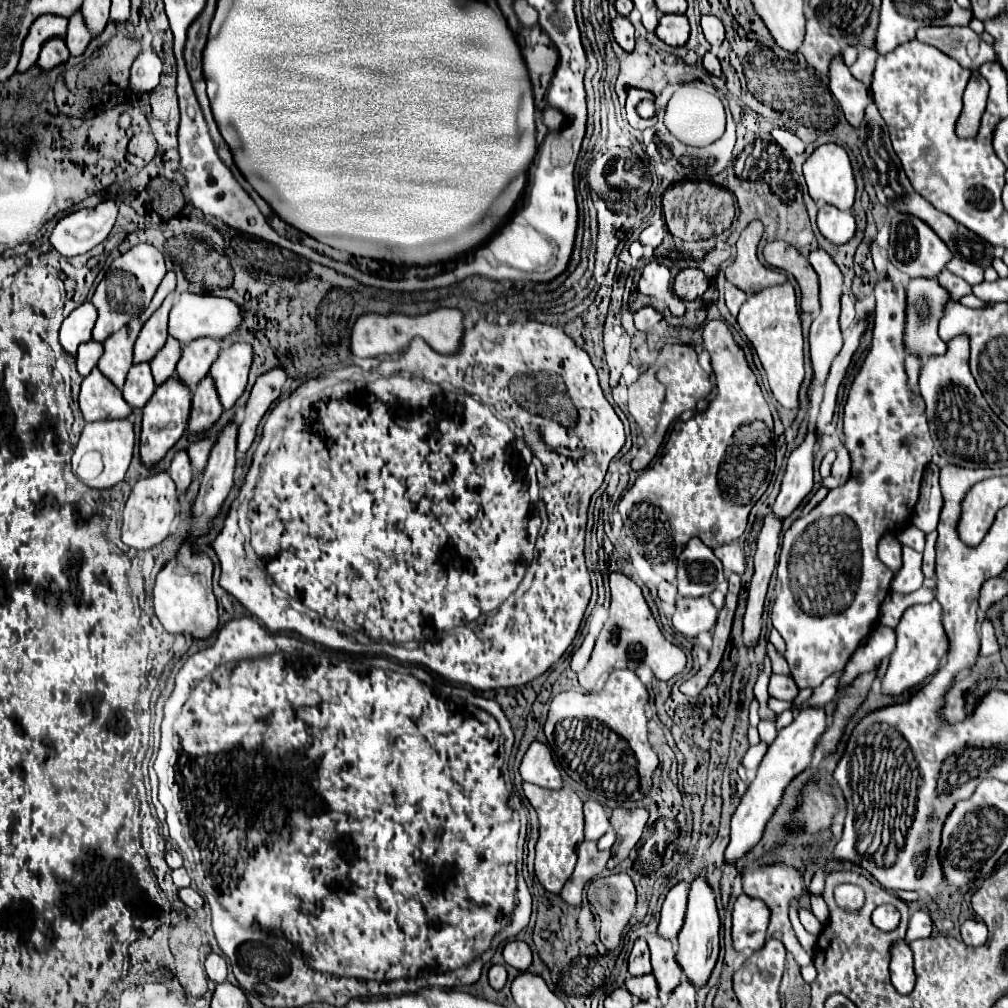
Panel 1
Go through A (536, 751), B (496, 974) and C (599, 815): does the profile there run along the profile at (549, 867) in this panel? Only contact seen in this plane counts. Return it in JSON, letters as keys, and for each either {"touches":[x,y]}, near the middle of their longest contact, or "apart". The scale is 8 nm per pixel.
{"A":{"touches":[543,786]},"B":"apart","C":{"touches":[583,818]}}

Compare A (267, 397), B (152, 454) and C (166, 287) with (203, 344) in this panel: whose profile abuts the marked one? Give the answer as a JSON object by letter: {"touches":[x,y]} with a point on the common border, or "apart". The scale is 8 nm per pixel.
{"A":"apart","B":{"touches":[183,382]},"C":"apart"}

